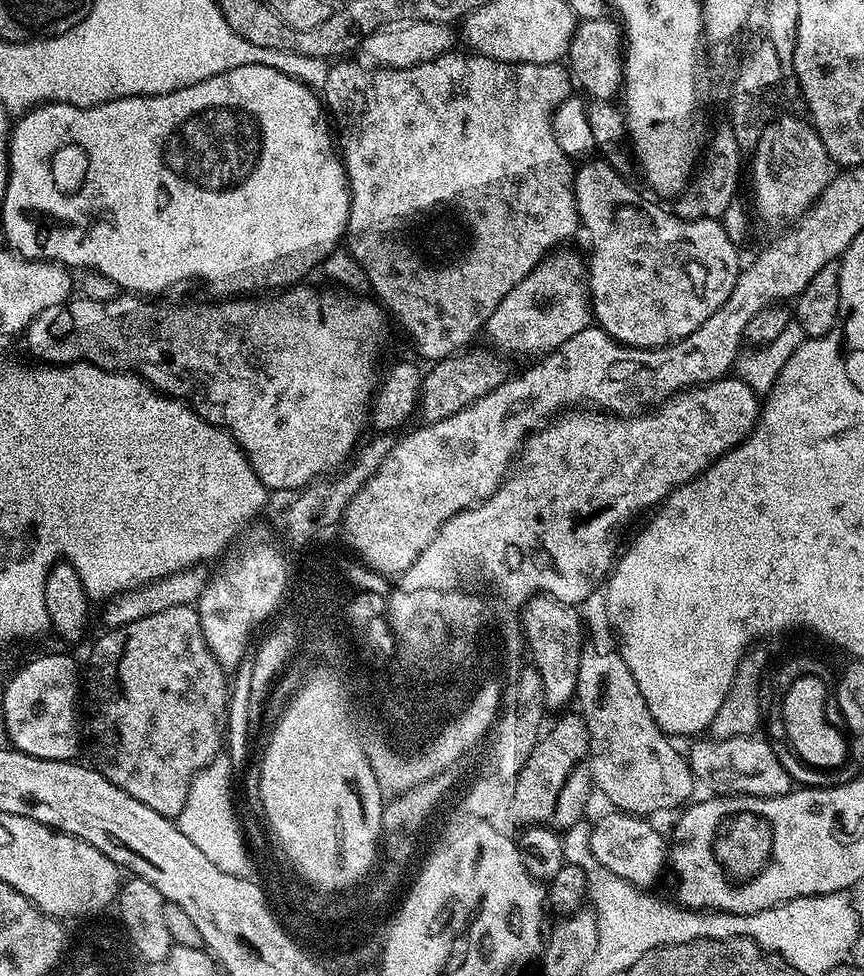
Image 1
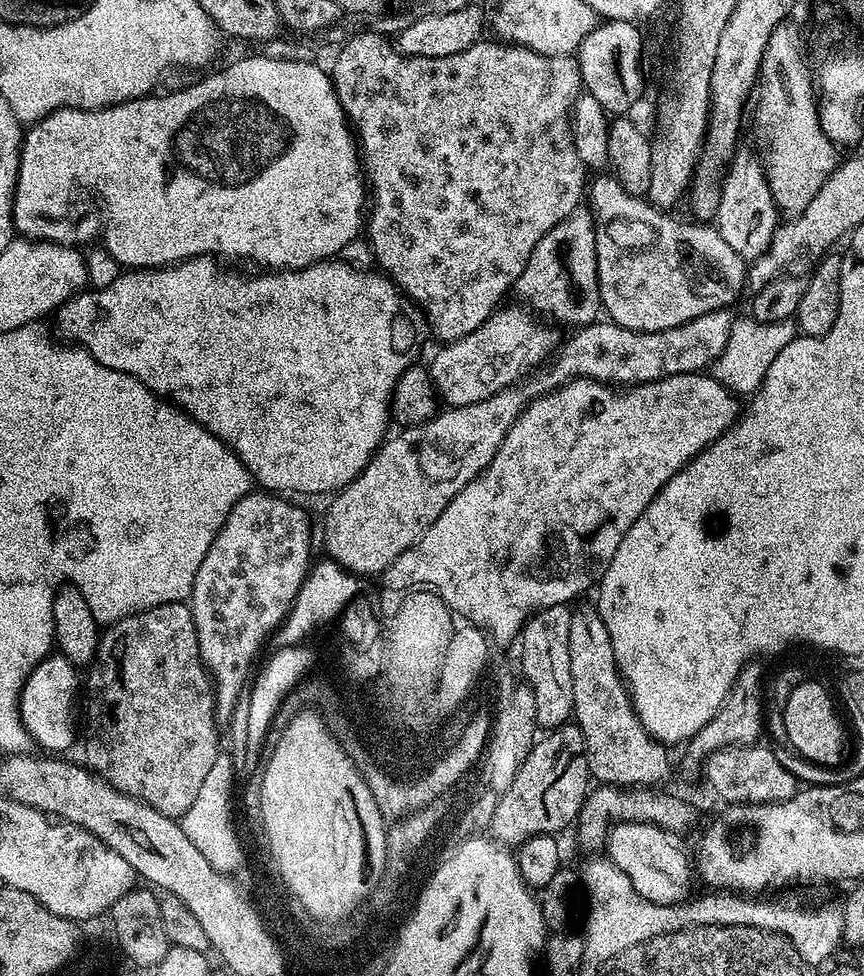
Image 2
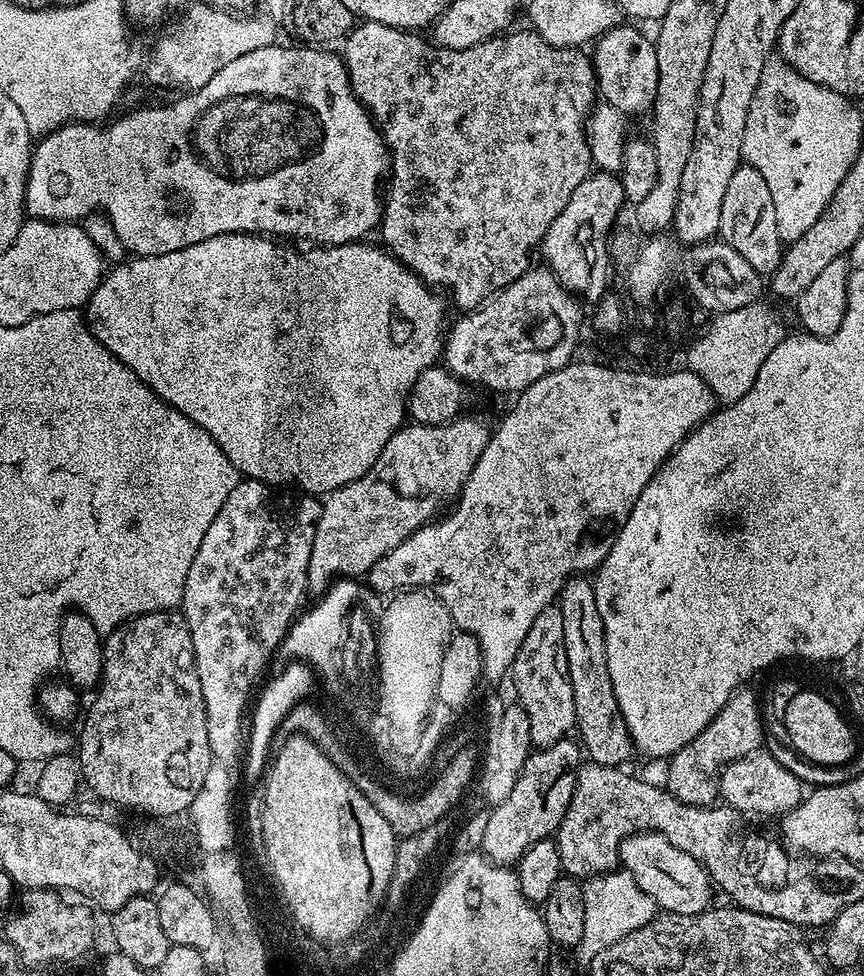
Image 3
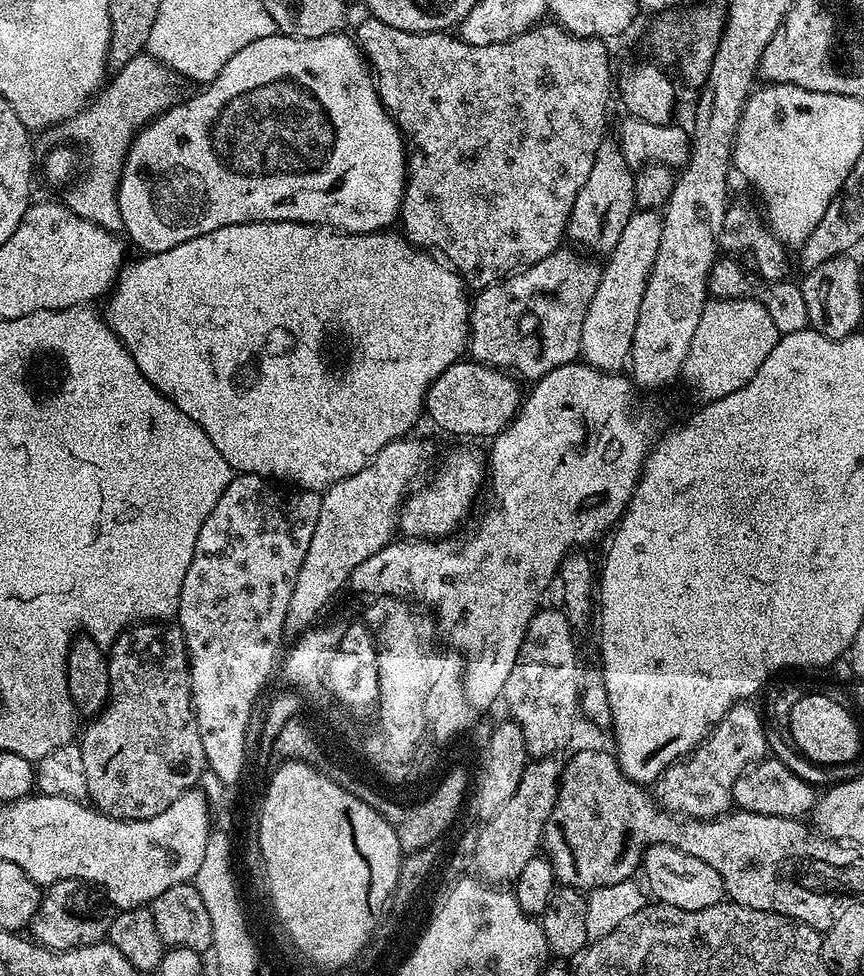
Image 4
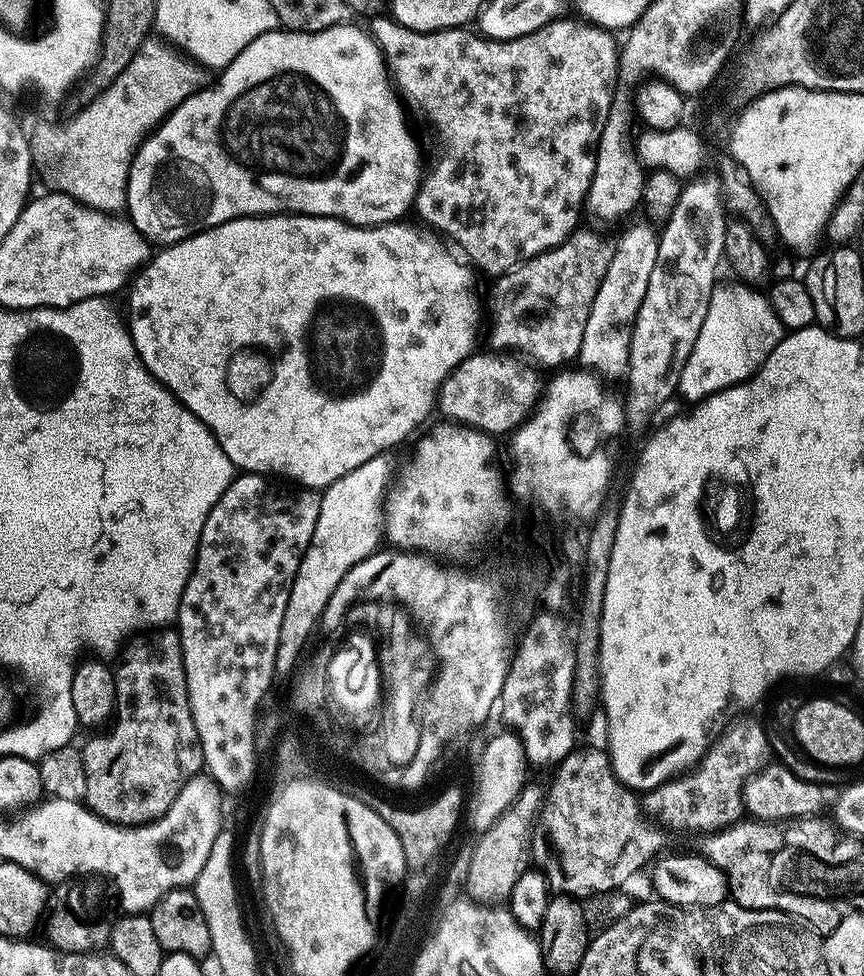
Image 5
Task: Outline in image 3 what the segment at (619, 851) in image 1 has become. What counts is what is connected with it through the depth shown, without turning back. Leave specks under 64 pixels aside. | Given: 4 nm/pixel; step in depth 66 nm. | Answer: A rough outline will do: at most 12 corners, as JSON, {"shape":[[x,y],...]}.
{"shape":[[636,832],[620,847],[623,871],[657,909],[708,911],[714,885],[661,832]]}

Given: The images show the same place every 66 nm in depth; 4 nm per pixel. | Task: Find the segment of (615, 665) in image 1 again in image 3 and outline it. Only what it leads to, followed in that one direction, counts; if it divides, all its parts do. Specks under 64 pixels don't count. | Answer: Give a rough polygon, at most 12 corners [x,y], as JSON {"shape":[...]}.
{"shape":[[595,583],[562,586],[566,666],[587,759],[634,756],[610,666]]}

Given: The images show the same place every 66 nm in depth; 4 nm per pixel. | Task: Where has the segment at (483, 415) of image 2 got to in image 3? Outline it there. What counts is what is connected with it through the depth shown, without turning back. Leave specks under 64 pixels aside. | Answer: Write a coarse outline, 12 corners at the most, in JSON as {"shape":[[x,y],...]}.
{"shape":[[490,424],[401,426],[323,497],[309,593],[363,577],[470,478]]}

